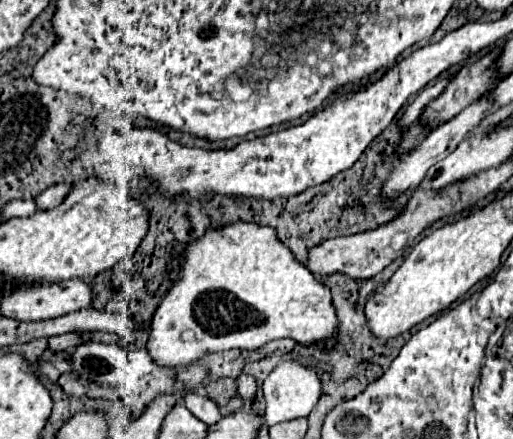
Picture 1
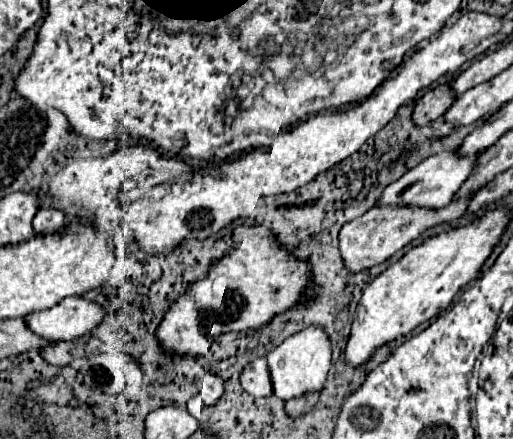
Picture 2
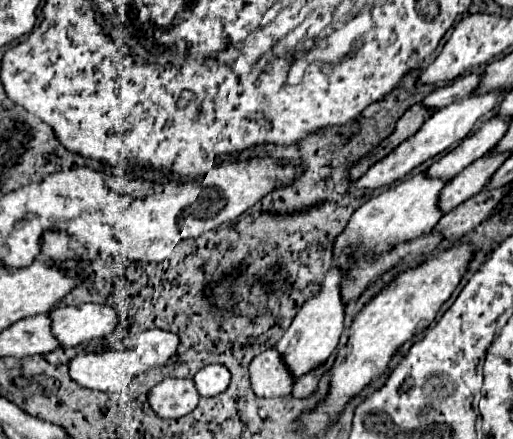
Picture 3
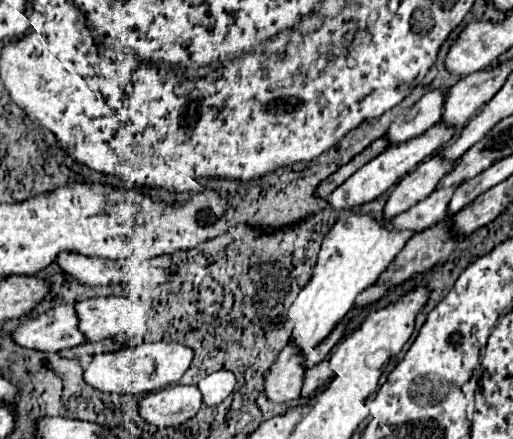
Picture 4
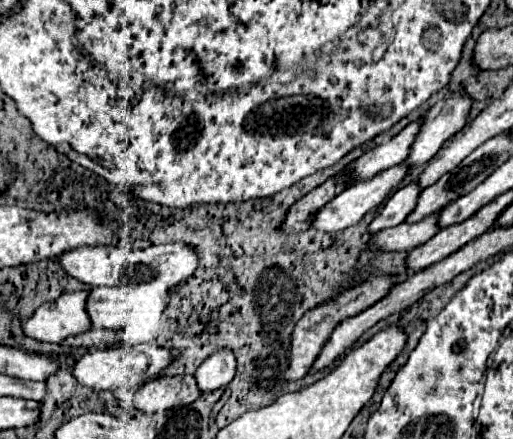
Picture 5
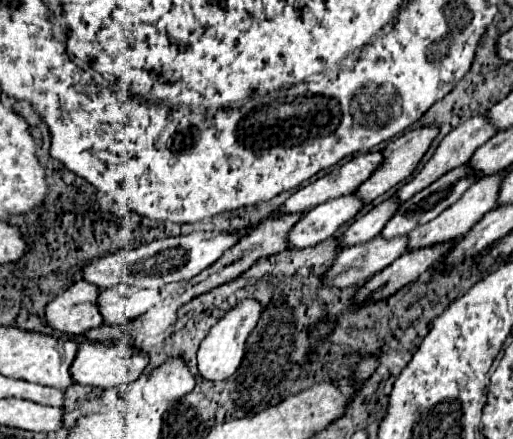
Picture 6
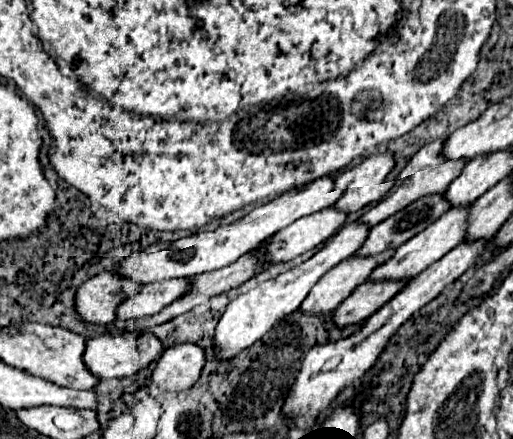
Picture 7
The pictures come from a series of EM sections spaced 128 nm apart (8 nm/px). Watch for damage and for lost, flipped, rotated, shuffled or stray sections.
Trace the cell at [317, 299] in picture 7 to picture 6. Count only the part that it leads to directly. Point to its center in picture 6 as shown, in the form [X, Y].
[352, 268]

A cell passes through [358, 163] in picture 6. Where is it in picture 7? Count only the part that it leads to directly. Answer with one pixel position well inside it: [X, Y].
[187, 258]

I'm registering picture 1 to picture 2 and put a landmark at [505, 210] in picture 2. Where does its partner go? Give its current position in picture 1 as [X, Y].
[503, 220]

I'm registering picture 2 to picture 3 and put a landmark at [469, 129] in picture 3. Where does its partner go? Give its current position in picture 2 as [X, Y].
[467, 128]

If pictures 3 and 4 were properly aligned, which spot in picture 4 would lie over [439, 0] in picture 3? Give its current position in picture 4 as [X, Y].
[430, 3]

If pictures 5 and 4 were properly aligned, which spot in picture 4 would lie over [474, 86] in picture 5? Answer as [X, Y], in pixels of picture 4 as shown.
[469, 80]

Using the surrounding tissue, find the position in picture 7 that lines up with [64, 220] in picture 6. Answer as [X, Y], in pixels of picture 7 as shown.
[57, 221]

